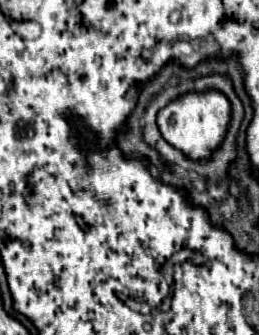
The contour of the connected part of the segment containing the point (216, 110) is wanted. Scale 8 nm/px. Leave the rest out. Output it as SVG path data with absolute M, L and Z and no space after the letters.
M205 92L205 94L185 94L179 96L175 102L171 102L169 106L165 106L159 116L157 116L157 126L163 134L163 138L179 148L183 154L187 154L189 158L197 160L197 158L209 158L211 152L221 144L225 130L229 126L229 118L231 118L231 106L229 100L219 94L219 92Z

